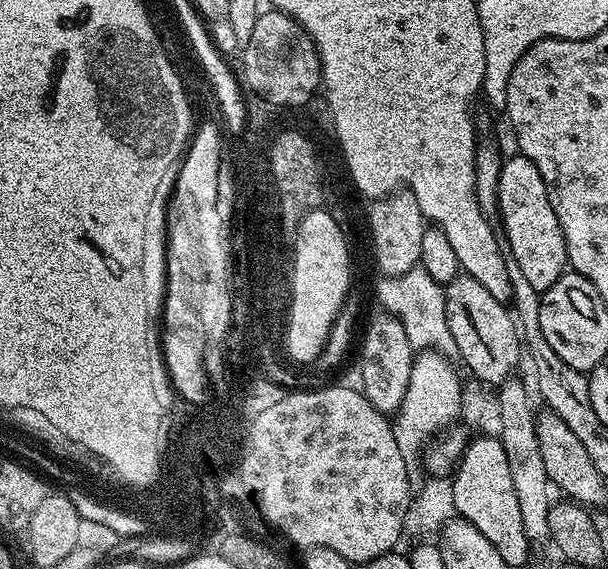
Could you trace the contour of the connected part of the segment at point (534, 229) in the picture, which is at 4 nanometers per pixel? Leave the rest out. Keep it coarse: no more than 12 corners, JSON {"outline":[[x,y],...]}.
{"outline":[[522,154],[500,166],[498,219],[529,285],[568,271],[545,178]]}

